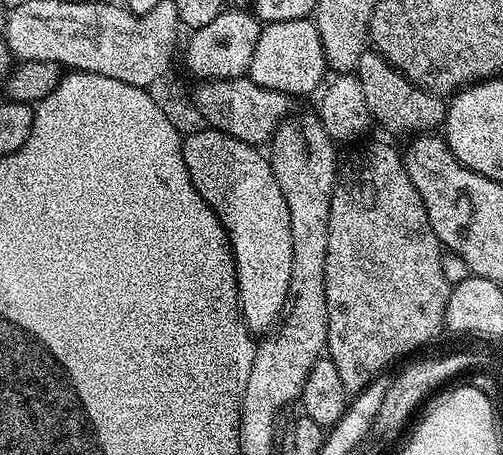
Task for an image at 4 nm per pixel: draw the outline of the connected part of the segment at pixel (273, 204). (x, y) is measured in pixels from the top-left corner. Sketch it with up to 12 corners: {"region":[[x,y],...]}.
{"region":[[209,126],[188,178],[230,240],[242,321],[265,334],[292,282],[292,218],[269,159]]}

